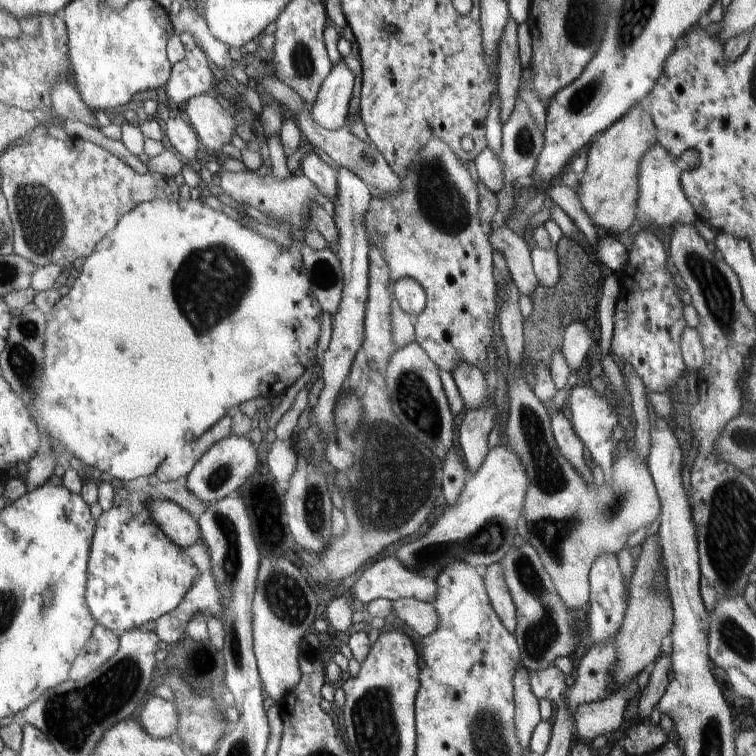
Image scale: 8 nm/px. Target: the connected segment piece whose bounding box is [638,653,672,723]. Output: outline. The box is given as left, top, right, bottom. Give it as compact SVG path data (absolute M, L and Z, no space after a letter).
M662 653L662 656L659 656L658 661L650 670L648 685L639 694L638 719L640 718L640 722L649 722L648 717L651 716L654 707L658 705L662 694L666 692L670 668L672 668L670 655Z

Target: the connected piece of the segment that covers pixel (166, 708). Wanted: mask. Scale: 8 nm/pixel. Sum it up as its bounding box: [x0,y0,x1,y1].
[137,697,179,739]

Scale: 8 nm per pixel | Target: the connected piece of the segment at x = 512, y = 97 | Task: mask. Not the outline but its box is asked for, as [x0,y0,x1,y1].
[496,18,524,124]

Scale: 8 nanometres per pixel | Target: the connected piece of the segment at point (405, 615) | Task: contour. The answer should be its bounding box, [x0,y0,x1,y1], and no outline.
[392,598,438,637]

